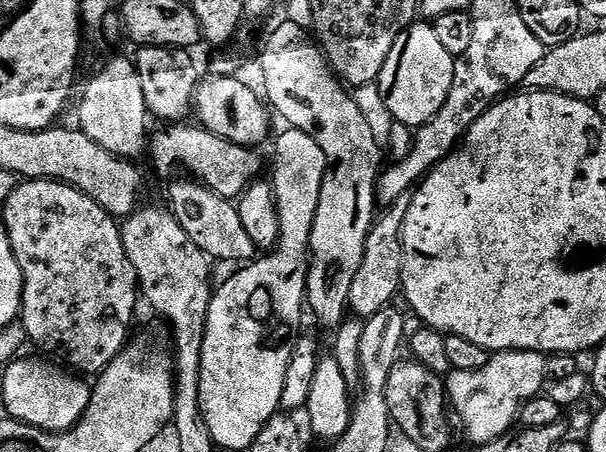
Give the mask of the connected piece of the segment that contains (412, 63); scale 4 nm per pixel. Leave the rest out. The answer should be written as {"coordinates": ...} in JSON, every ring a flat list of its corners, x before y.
{"coordinates":[[417,21,403,36,395,63,396,76,392,79,392,92,388,91,386,95,389,112,397,124,404,124,408,129,419,129,442,109,454,85,457,60,445,49,442,41,438,41,438,33,431,22]]}

